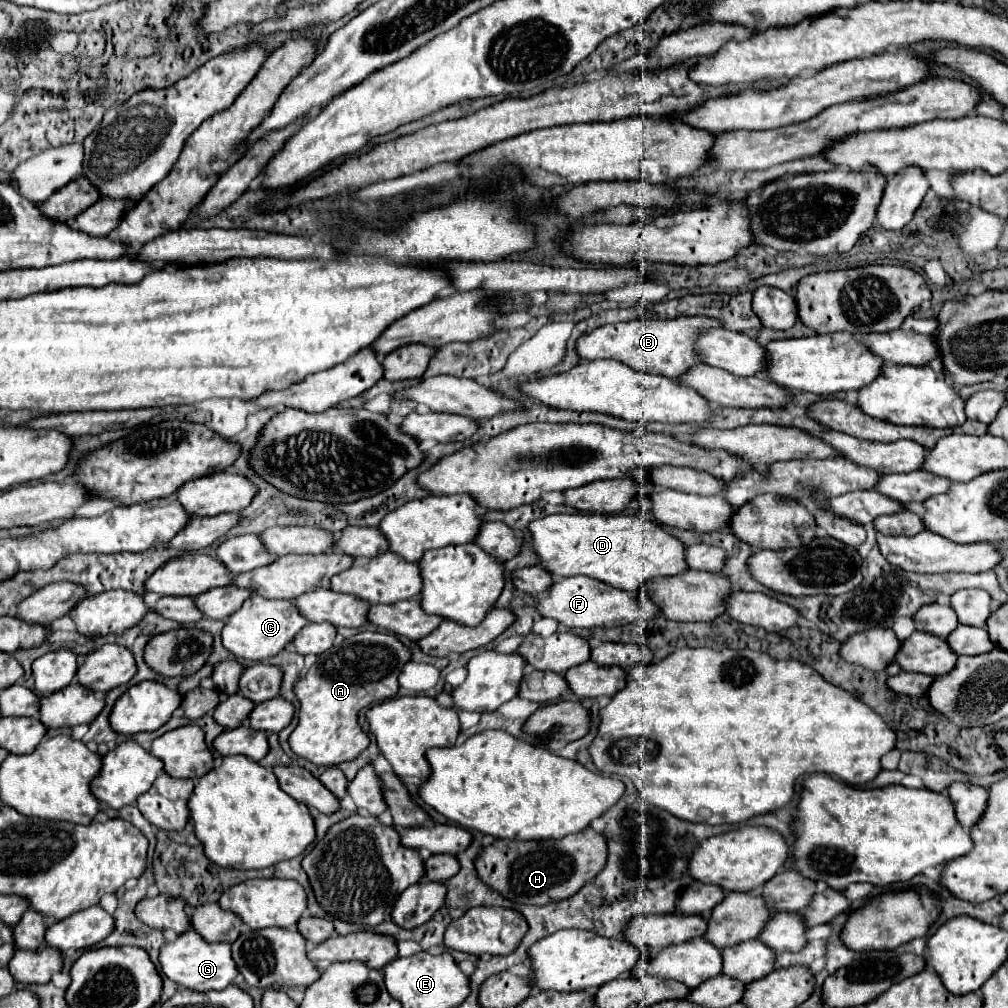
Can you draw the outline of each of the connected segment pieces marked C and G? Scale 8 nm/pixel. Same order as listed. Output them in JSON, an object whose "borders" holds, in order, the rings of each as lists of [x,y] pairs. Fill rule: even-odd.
{"borders":[[[[251,596],[243,602],[243,606],[233,612],[221,630],[223,646],[235,656],[235,658],[251,658],[255,662],[267,660],[279,650],[283,650],[285,644],[293,640],[293,636],[307,624],[307,618],[301,618],[297,610],[293,610],[293,604],[289,600],[267,600]]],[[[185,930],[175,942],[167,942],[159,950],[161,972],[177,986],[195,990],[195,992],[209,992],[209,990],[223,990],[227,988],[233,978],[237,976],[237,966],[229,954],[229,944],[209,944],[205,942],[195,930]]]]}

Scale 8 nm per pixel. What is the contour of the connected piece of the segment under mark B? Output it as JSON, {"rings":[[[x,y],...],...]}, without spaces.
{"rings":[[[675,318],[675,320],[631,320],[599,326],[587,334],[583,334],[575,352],[581,360],[597,360],[611,358],[633,366],[643,374],[661,374],[667,378],[679,378],[689,366],[699,364],[697,354],[693,354],[693,342],[697,340],[699,330],[709,330],[721,326],[719,322],[709,322],[709,318]]]}

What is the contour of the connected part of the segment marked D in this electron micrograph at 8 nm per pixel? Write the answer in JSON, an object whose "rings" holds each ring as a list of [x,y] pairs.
{"rings":[[[551,514],[539,520],[529,522],[531,532],[531,548],[539,556],[541,566],[553,574],[553,576],[589,576],[593,580],[605,582],[619,590],[637,590],[647,580],[657,576],[675,576],[679,572],[685,572],[685,546],[677,542],[671,534],[667,534],[661,526],[641,520],[637,516],[603,516],[603,514]]]}

